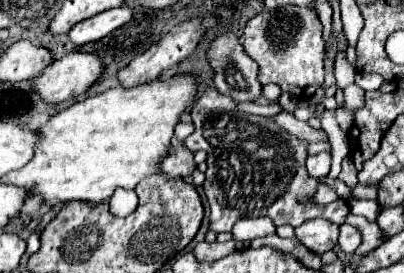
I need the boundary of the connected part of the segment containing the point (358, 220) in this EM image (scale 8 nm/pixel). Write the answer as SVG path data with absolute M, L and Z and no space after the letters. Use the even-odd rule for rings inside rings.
M349 214L347 216L347 222L351 224L351 226L355 226L359 232L361 232L361 236L363 236L363 242L361 242L361 246L357 248L357 252L355 254L359 254L359 256L365 256L365 254L369 254L371 250L375 250L381 242L383 242L383 232L381 232L381 228L377 226L377 222L369 222L367 218L363 218L363 216L355 216L355 214Z

